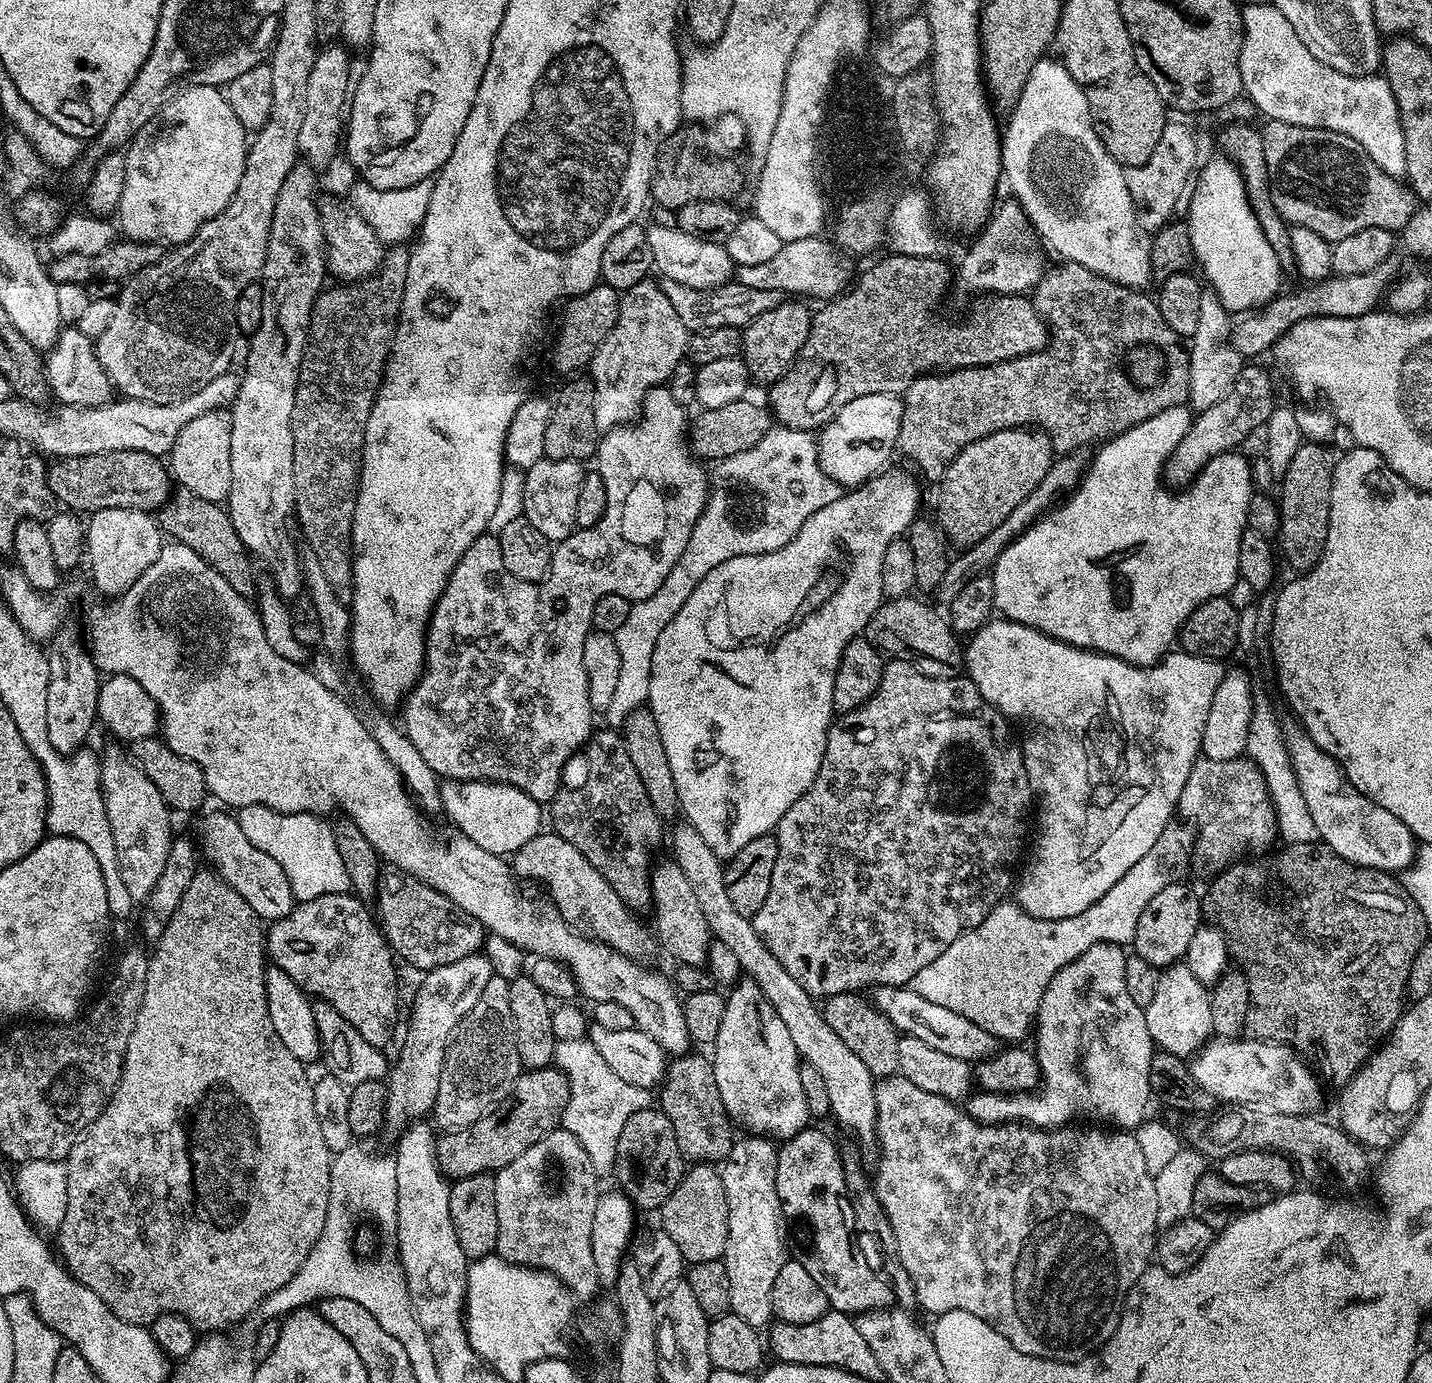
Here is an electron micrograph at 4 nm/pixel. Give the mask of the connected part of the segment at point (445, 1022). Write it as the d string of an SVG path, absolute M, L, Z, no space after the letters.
M484 954L458 958L450 966L438 966L427 973L416 992L416 1001L412 1004L412 1017L408 1020L408 1033L404 1036L404 1049L400 1052L400 1061L395 1061L390 1072L388 1085L387 1127L403 1130L410 1121L416 1122L431 1113L438 1082L442 1074L444 1059L448 1053L448 1043L456 1034L456 1027L470 1010L474 1002L482 998L486 982L494 975L494 968Z

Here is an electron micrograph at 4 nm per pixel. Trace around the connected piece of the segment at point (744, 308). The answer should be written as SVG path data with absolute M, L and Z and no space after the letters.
M664 280L662 287L674 310L678 310L678 318L682 318L684 325L692 332L705 332L708 328L743 329L750 322L754 322L758 314L782 302L780 292L754 290L754 286L742 286L739 282L729 282L720 288L691 288L673 280Z

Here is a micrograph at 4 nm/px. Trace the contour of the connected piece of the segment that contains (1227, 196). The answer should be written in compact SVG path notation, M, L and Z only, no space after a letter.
M1217 155L1205 162L1204 169L1202 164L1191 185L1186 223L1192 254L1198 268L1200 264L1204 271L1206 284L1208 279L1207 287L1229 313L1244 314L1259 309L1281 291L1282 271L1247 200L1242 174L1228 156Z

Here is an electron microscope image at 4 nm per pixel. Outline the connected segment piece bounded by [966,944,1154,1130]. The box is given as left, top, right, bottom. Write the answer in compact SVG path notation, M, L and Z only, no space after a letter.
M1095 944L1090 946L1090 950L1086 950L1086 954L1082 954L1078 958L1074 958L1074 962L1070 962L1066 966L1062 966L1062 970L1058 970L1058 974L1054 974L1054 978L1050 982L1050 986L1046 986L1046 994L1042 994L1042 1002L1039 1010L1036 1011L1034 1021L1034 1037L1036 1036L1036 1045L1034 1051L1036 1053L1036 1061L1040 1064L1040 1075L1042 1077L1042 1086L1031 1092L1018 1092L1014 1096L1005 1096L994 1092L977 1091L975 1094L969 1095L966 1100L966 1111L979 1122L979 1124L1007 1124L1009 1122L1019 1122L1021 1124L1030 1124L1034 1128L1043 1128L1051 1130L1054 1128L1063 1128L1069 1123L1071 1116L1089 1116L1089 1121L1103 1122L1108 1126L1115 1126L1120 1130L1135 1130L1141 1122L1146 1119L1144 1112L1148 1108L1148 1100L1153 1099L1152 1087L1150 1086L1150 1062L1154 1055L1154 1045L1150 1038L1150 1030L1146 1030L1146 1018L1144 1017L1144 1009L1138 1002L1134 1002L1134 998L1130 994L1130 990L1126 986L1126 962L1128 956L1125 949L1119 944Z

